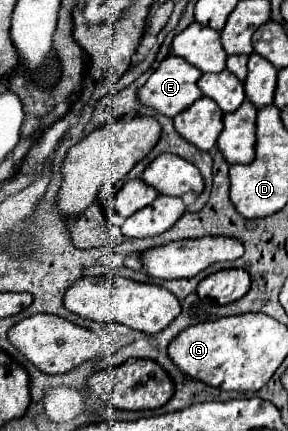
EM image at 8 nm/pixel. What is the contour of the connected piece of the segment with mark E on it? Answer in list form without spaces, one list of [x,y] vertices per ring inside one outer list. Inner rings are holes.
[[[170,54],[140,88],[140,102],[160,114],[174,118],[186,106],[192,106],[198,98],[202,98],[198,88],[200,76],[202,72],[198,72],[198,68],[186,64],[186,60],[180,56]]]

